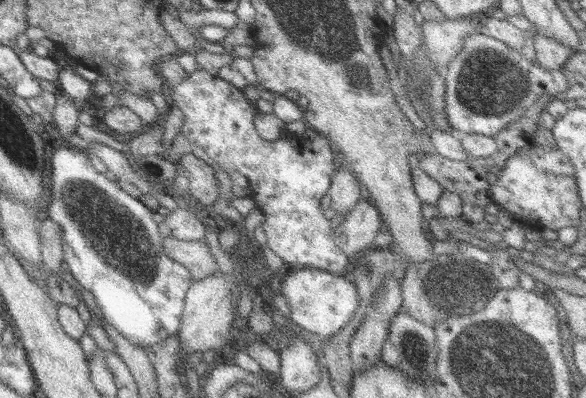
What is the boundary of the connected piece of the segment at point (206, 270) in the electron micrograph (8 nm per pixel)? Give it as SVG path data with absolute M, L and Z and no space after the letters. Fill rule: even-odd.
M168 236L162 238L162 253L169 256L174 263L182 265L193 280L204 279L207 275L214 275L218 271L205 242L206 239L180 241Z

